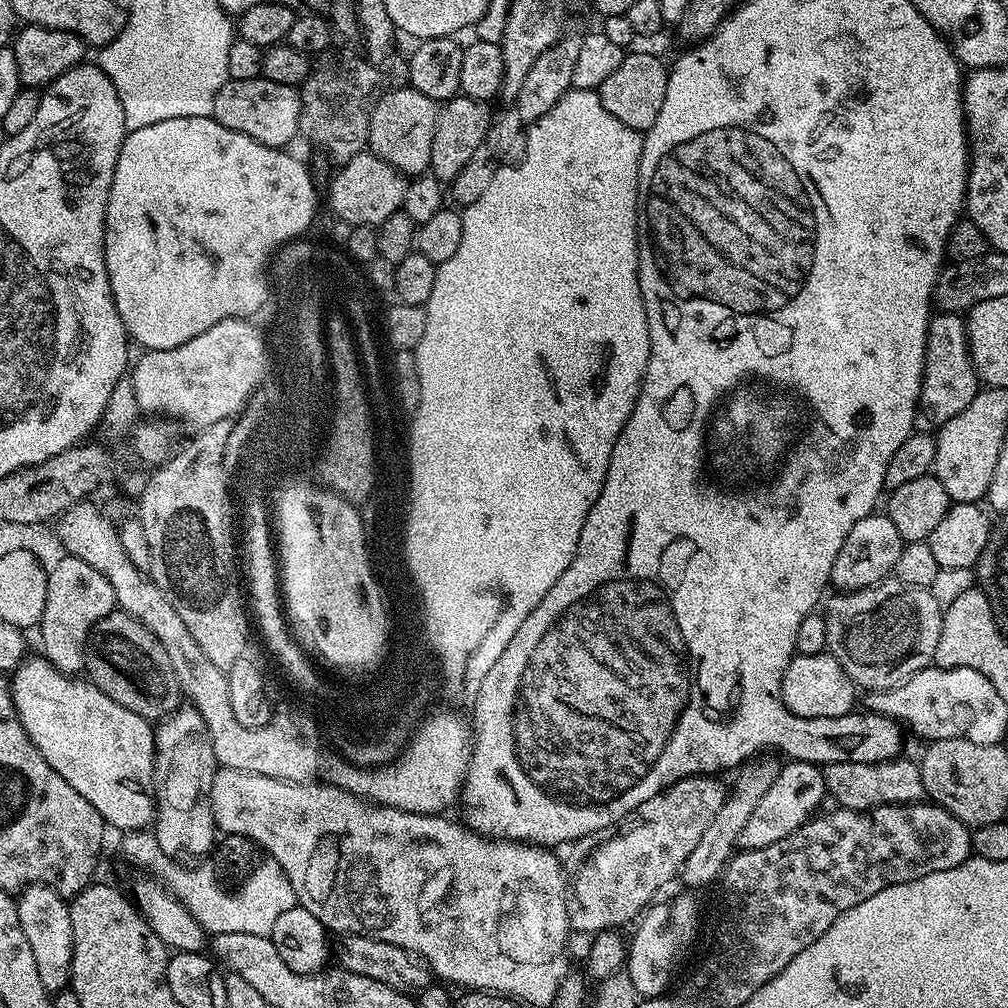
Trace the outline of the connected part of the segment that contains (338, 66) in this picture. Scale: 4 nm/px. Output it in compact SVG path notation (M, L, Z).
M336 51L321 55L311 65L311 72L299 89L300 132L341 165L368 148L370 118L386 85L383 74L376 69L379 67L371 59Z

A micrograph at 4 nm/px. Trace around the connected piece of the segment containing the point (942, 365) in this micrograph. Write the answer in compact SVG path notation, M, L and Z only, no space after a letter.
M940 312L928 322L926 354L924 355L924 381L920 387L920 409L916 414L915 427L921 432L938 430L954 414L962 414L982 385L972 365L968 352L968 326L963 315L954 312Z

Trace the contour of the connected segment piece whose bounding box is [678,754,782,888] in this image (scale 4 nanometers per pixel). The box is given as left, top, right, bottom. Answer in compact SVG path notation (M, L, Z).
M768 754L740 765L735 773L736 781L730 784L730 791L727 793L722 810L714 814L714 822L706 826L702 838L698 838L698 846L690 850L690 858L686 858L686 862L680 867L679 883L684 883L688 888L704 888L707 884L714 883L715 880L717 883L723 877L729 860L737 851L742 826L746 826L750 814L754 814L754 806L758 806L758 801L765 796L766 790L774 786L774 778L778 778L781 767L781 761L771 760Z

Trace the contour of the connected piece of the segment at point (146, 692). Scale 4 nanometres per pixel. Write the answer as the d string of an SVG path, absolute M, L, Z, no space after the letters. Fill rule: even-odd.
M114 610L103 616L92 627L84 658L83 671L91 684L102 690L106 698L114 698L118 706L134 710L143 720L159 722L181 707L180 683L166 650L162 650L162 642L130 614Z

